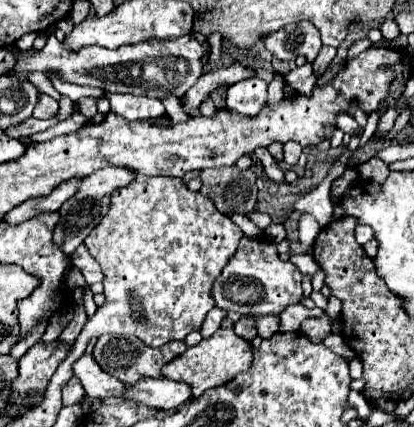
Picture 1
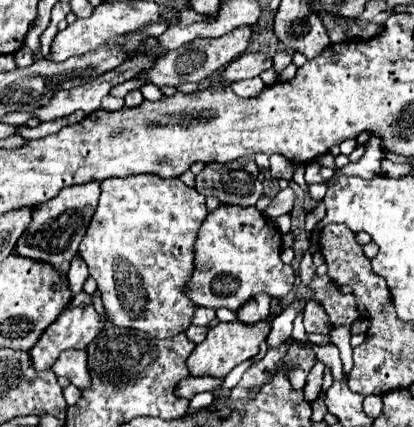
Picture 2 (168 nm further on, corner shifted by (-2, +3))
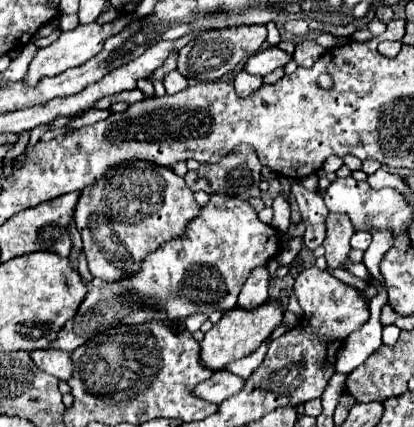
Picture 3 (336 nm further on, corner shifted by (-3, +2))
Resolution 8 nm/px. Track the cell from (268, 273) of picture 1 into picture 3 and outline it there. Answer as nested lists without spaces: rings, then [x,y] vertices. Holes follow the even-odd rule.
[[[214,193],[210,195],[210,201],[200,209],[196,219],[188,223],[184,237],[166,241],[160,249],[152,251],[142,261],[140,269],[132,273],[132,277],[126,277],[124,281],[116,281],[116,283],[92,285],[78,313],[64,325],[64,329],[58,333],[56,341],[52,341],[50,347],[70,353],[78,349],[80,343],[88,341],[92,335],[122,323],[150,323],[150,321],[164,323],[168,319],[180,321],[198,313],[206,313],[206,315],[212,311],[226,313],[236,307],[238,293],[244,281],[248,279],[248,275],[252,273],[252,269],[258,265],[266,265],[278,253],[278,241],[280,241],[280,233],[274,227],[262,223],[248,201],[228,197],[226,193]]]

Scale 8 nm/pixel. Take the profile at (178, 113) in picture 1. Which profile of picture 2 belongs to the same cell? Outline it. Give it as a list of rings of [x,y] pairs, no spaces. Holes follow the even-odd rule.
[[[151,83],[144,84],[140,90],[145,100],[158,101],[164,96],[160,88]]]

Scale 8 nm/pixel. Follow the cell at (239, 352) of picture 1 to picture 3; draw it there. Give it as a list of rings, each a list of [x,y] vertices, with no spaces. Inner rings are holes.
[[[268,301],[256,309],[232,309],[228,313],[222,315],[222,319],[204,335],[200,347],[202,347],[202,363],[212,369],[212,371],[218,371],[222,367],[226,367],[230,361],[236,361],[236,359],[242,359],[246,355],[250,355],[252,351],[256,351],[268,337],[270,333],[282,323],[282,317],[284,317],[284,305],[280,301]]]

